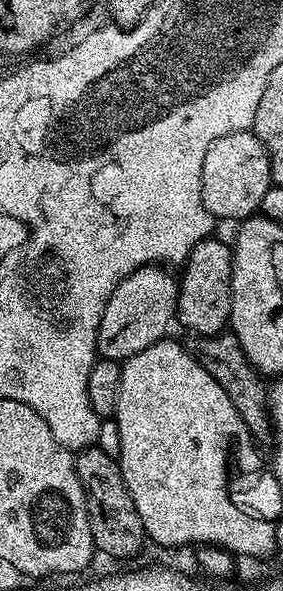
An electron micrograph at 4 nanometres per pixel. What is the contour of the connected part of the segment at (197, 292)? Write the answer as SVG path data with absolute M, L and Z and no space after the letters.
M218 236L206 237L201 243L192 246L182 266L179 283L178 324L192 329L192 334L211 337L228 328L231 319L231 258L233 249L230 244L218 241Z

